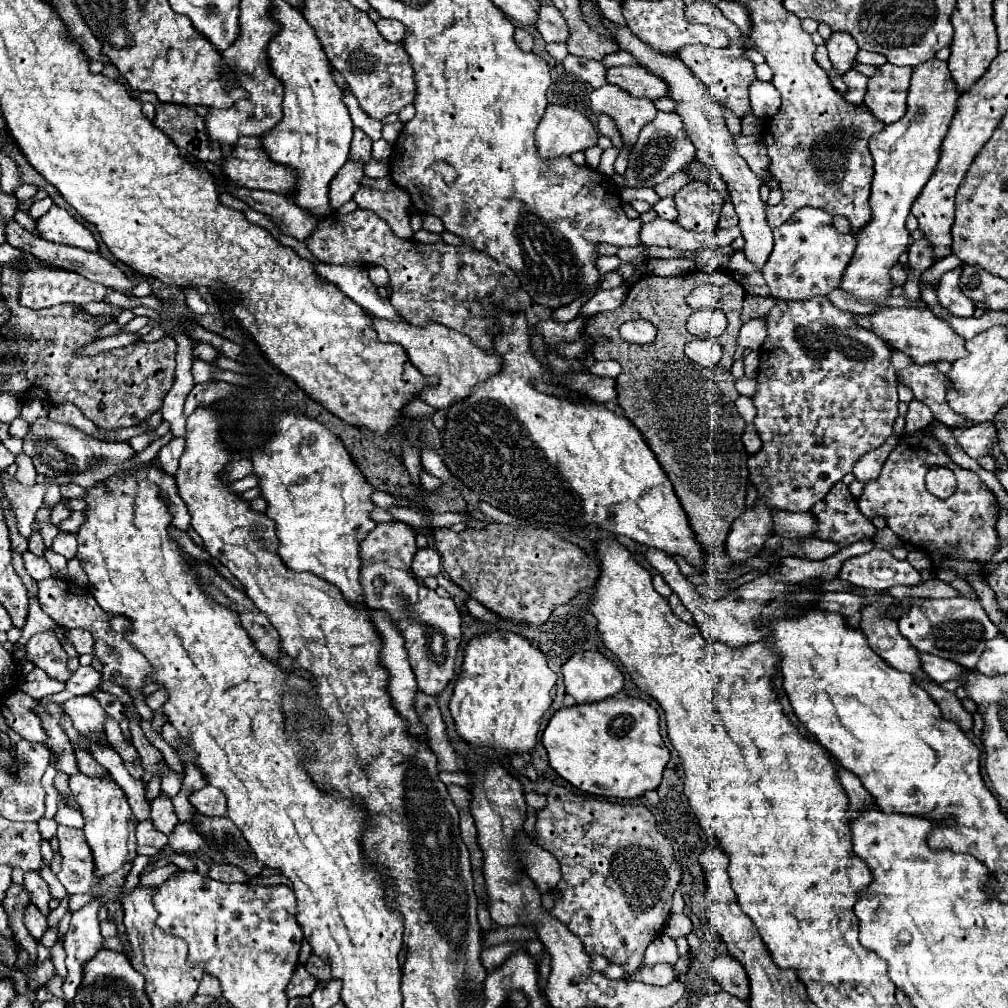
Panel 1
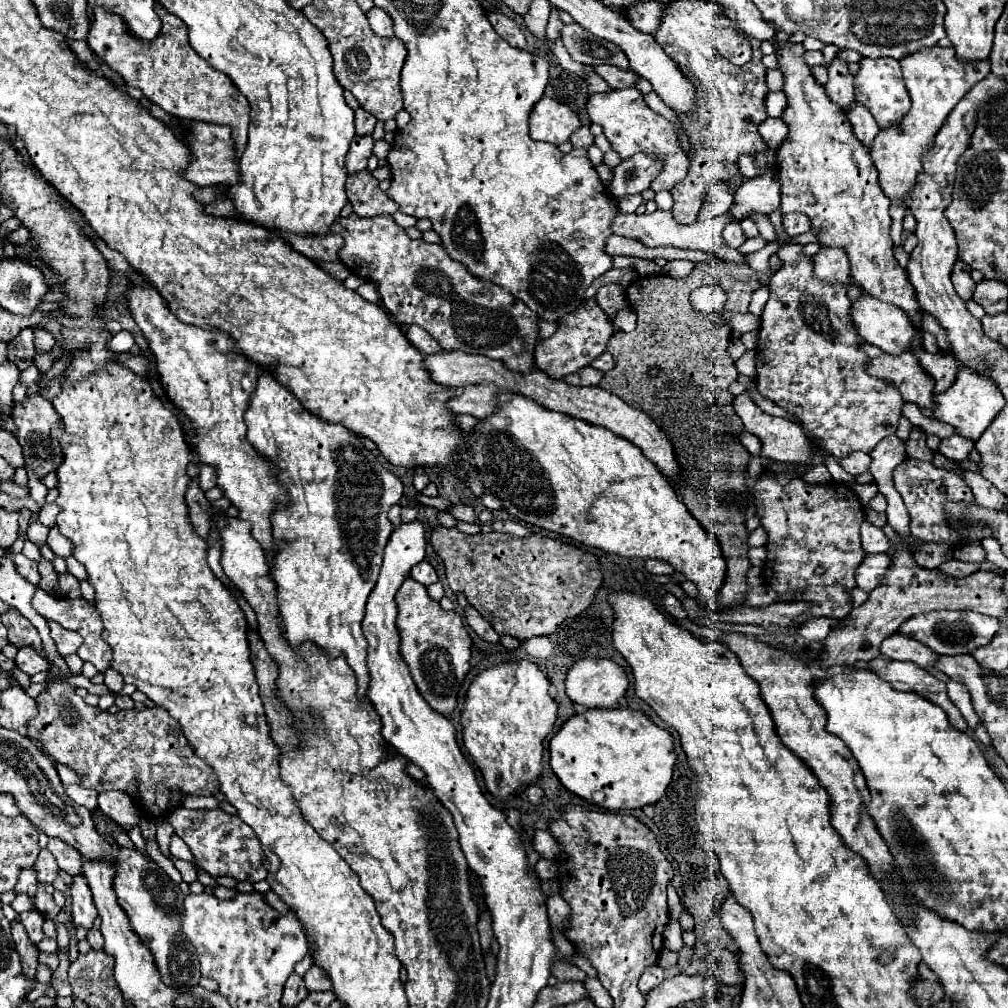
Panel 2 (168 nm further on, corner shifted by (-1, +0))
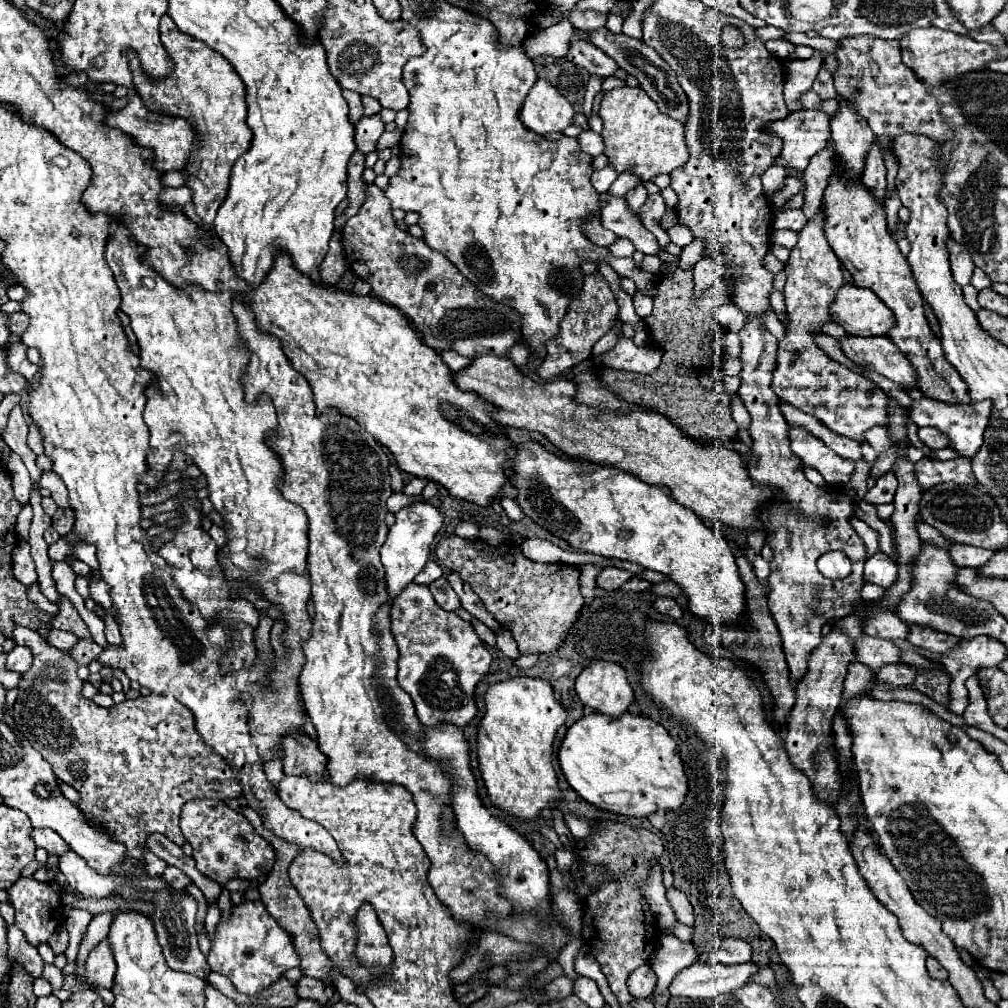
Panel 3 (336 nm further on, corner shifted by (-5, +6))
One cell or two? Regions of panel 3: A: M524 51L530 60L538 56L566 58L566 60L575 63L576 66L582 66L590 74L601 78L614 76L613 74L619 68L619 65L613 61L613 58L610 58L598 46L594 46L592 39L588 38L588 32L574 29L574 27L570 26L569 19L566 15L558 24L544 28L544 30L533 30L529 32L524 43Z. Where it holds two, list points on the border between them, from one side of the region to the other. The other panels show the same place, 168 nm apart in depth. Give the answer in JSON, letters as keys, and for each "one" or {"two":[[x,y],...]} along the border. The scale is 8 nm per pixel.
{"A":{"two":[[573,28],[569,35],[568,49],[565,52],[565,57]]}}

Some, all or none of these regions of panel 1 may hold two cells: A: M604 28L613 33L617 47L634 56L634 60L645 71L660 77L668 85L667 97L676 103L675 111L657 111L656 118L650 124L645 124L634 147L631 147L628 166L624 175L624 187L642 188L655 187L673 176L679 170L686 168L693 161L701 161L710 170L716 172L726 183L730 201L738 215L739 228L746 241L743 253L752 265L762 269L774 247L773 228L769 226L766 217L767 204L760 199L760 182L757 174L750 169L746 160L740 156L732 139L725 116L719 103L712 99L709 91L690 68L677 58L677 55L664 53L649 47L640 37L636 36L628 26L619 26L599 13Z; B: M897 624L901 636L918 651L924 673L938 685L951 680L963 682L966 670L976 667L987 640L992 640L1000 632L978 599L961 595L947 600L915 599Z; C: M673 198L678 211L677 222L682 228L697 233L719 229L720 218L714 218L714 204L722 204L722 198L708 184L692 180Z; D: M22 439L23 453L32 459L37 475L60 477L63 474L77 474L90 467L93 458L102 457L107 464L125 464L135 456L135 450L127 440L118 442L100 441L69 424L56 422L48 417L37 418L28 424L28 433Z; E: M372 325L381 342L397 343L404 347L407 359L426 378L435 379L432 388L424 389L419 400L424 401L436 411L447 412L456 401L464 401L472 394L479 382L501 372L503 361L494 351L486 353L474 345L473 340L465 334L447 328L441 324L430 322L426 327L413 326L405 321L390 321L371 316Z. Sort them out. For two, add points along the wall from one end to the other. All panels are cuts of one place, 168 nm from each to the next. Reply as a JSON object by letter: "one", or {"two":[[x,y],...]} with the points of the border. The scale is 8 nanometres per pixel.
{"A":{"two":[[675,111],[681,121],[684,133],[695,149],[696,159]]},"B":{"two":[[919,653],[924,652],[951,659],[966,669]]},"C":"one","D":"one","E":"one"}

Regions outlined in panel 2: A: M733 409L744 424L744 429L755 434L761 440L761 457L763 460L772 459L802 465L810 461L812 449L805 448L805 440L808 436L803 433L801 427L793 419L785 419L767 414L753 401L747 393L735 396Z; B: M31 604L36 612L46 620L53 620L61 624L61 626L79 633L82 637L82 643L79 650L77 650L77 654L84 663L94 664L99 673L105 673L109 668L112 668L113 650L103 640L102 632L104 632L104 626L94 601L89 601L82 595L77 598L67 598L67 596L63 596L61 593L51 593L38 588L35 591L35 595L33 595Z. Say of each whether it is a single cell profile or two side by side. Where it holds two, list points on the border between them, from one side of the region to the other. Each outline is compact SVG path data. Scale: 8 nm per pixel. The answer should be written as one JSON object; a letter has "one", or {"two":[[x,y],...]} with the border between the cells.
{"A":"one","B":"one"}

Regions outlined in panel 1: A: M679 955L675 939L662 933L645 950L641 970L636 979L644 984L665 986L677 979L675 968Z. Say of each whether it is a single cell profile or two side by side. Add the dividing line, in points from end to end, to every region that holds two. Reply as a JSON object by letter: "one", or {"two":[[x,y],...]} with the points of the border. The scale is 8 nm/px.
{"A":{"two":[[672,966],[664,962],[651,966],[644,965],[642,967]]}}

